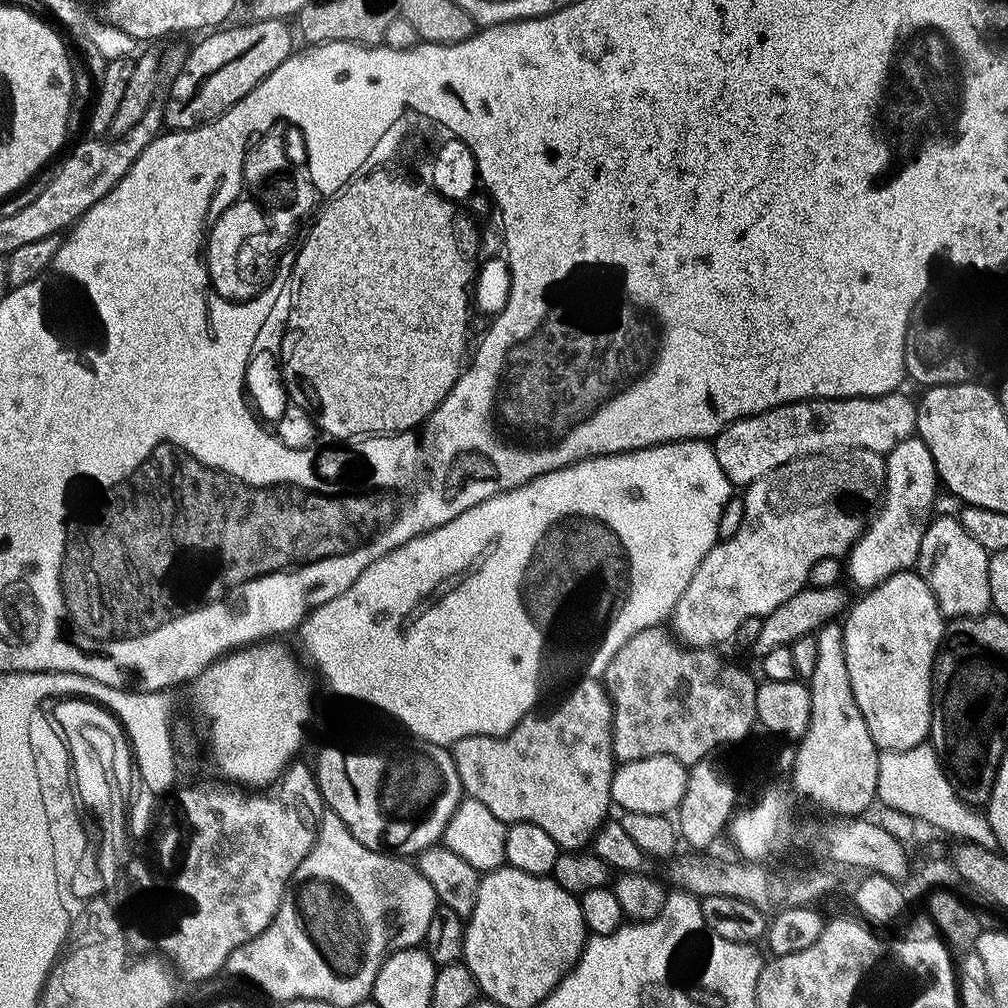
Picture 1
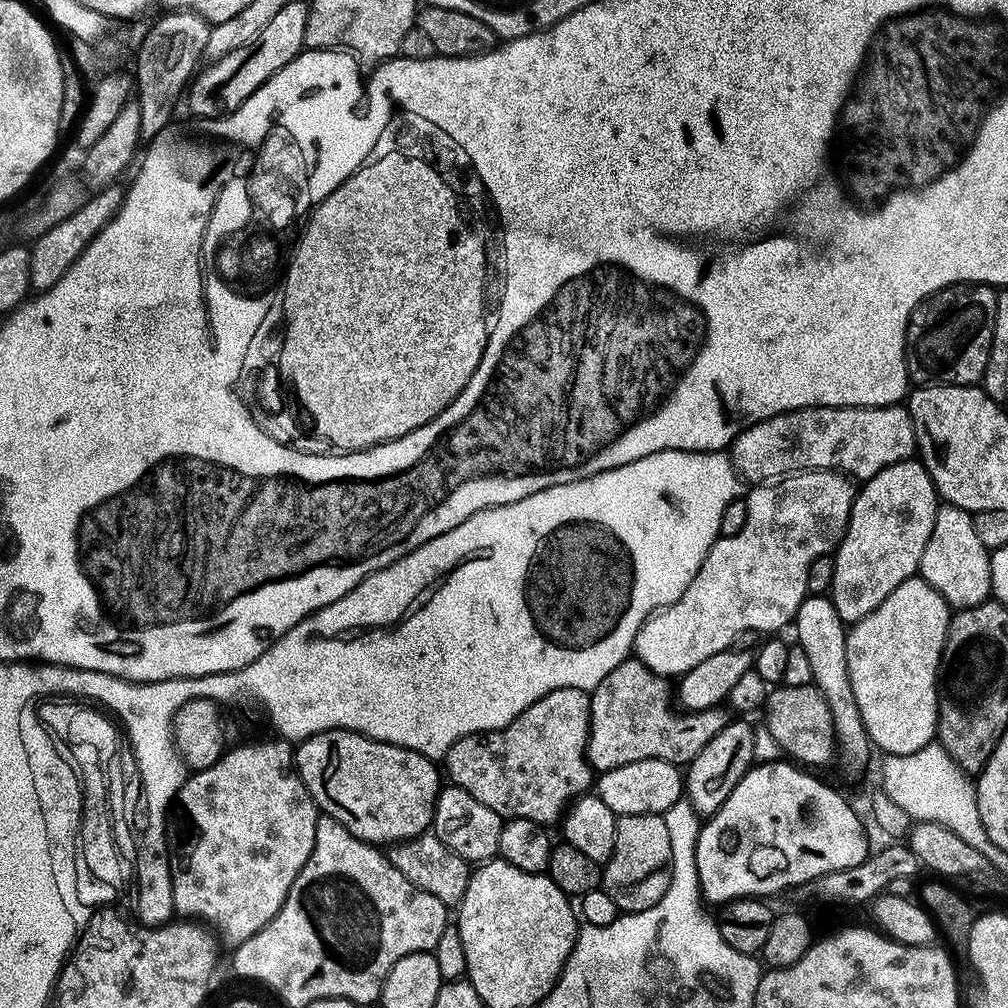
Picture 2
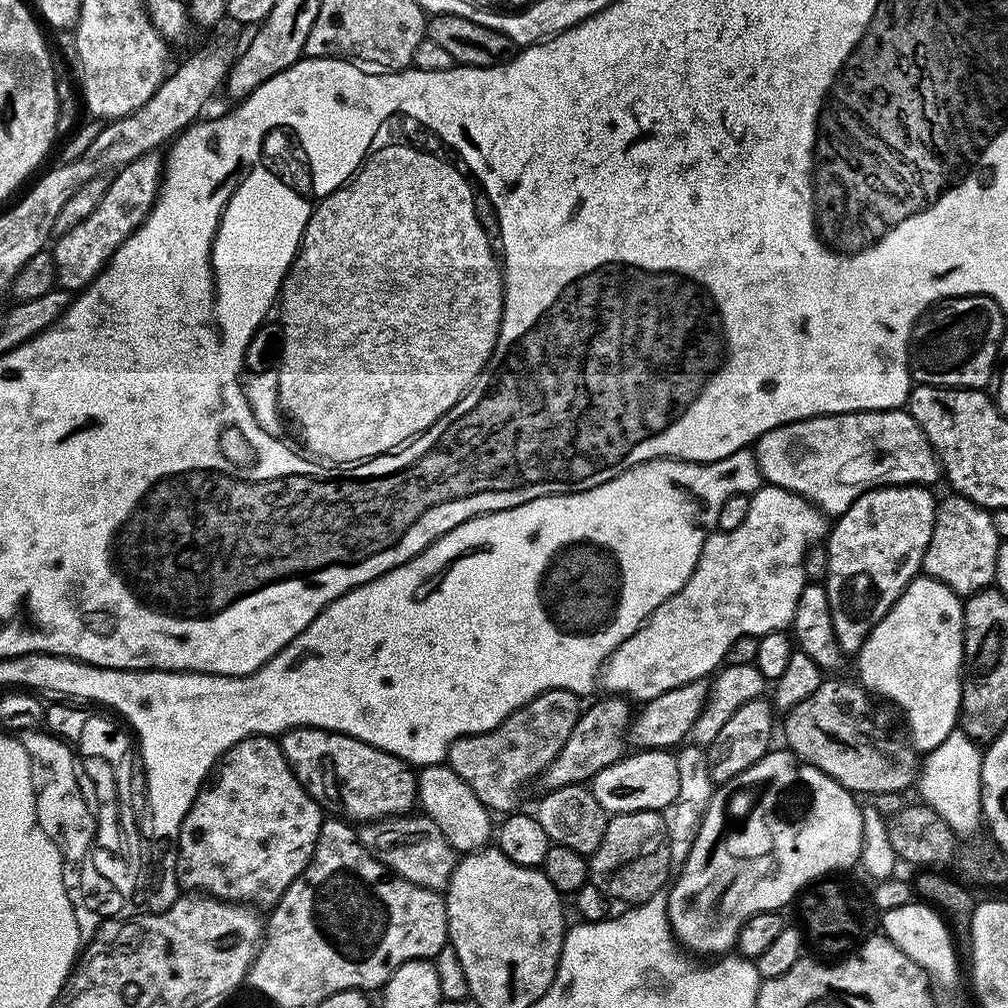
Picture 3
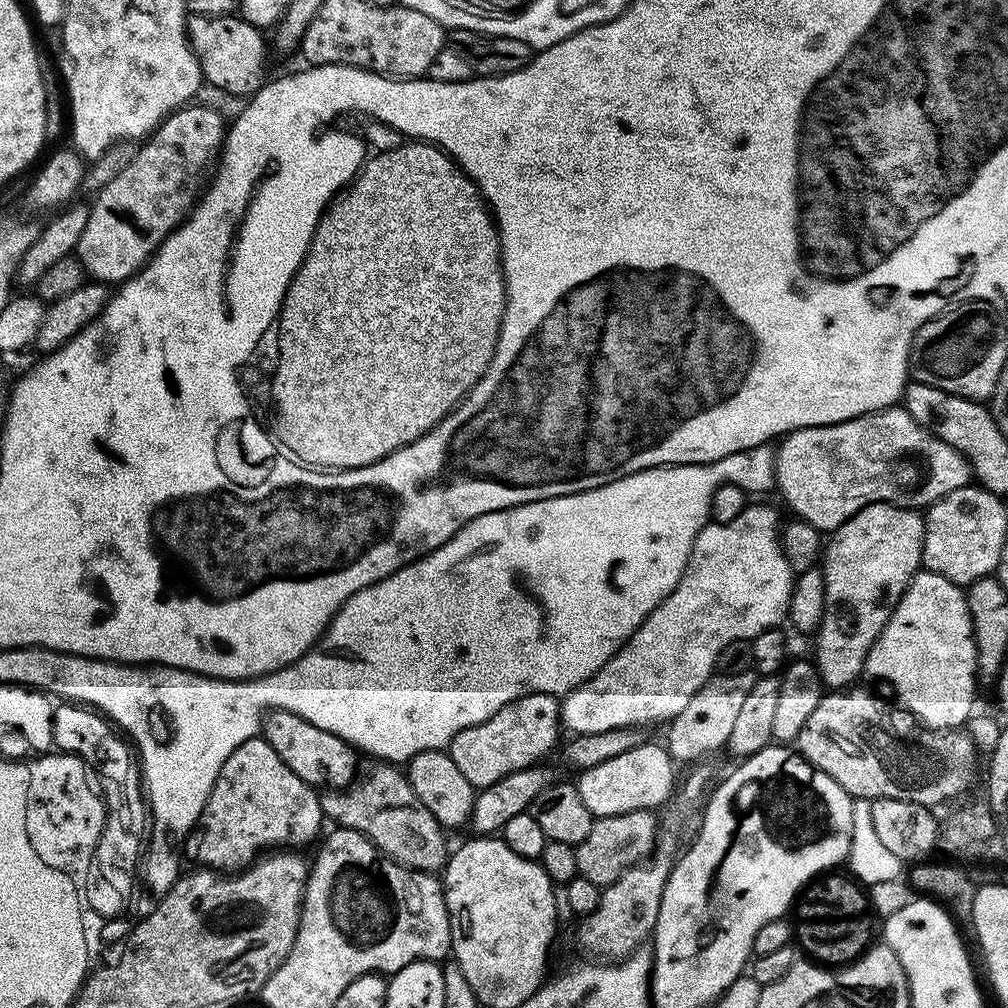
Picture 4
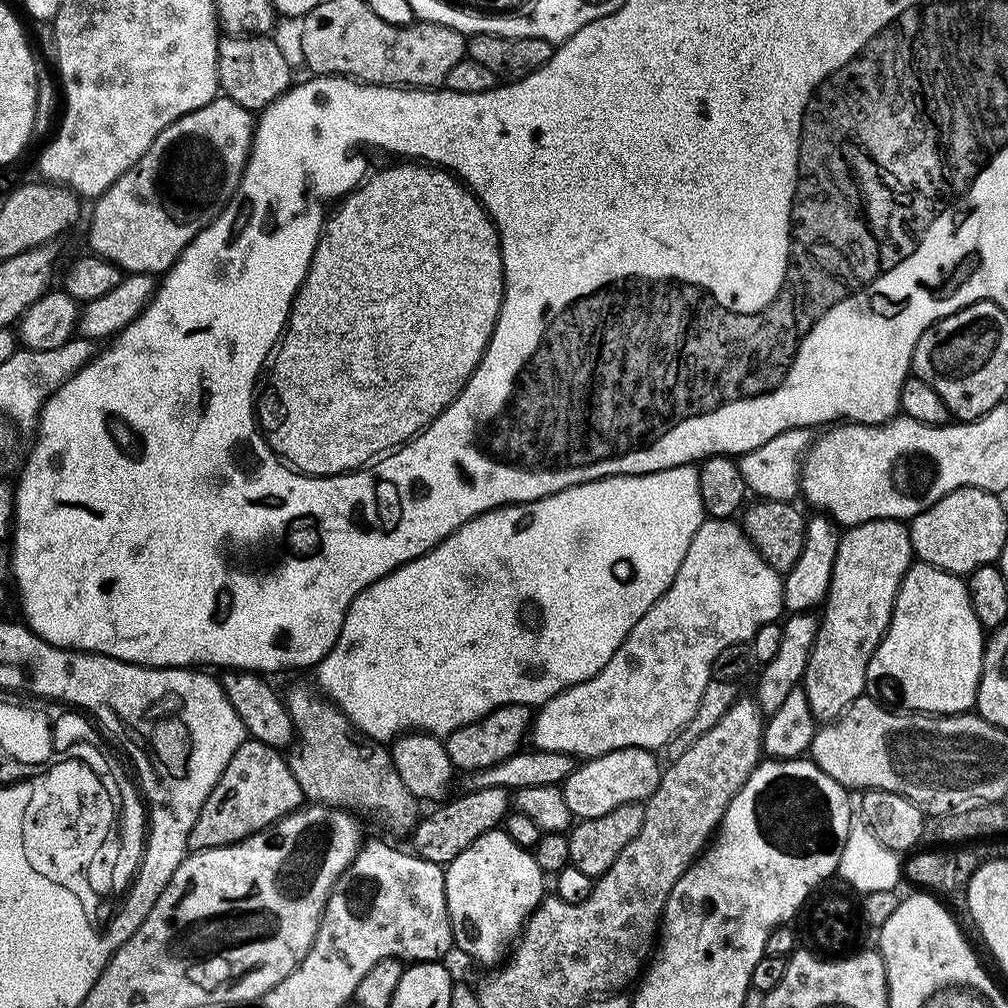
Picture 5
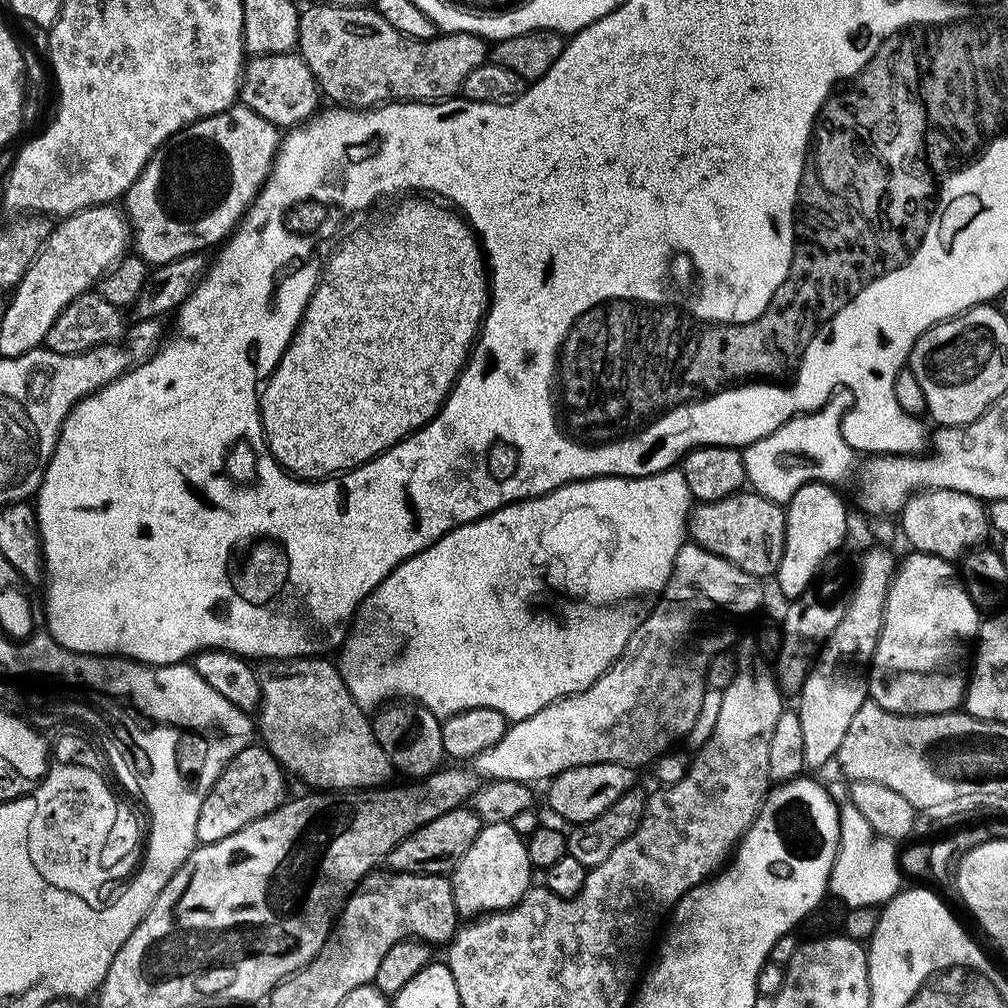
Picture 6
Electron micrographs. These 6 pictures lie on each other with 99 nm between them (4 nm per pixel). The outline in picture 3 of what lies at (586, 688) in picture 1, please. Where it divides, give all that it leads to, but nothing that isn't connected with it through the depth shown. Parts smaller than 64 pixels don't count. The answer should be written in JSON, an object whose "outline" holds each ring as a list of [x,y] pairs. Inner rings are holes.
{"outline":[[[561,688],[543,692],[507,716],[494,730],[455,740],[446,763],[493,813],[511,813],[528,780],[535,781],[558,758],[558,750],[566,746],[566,738],[570,738],[581,711],[582,700],[575,692]]]}

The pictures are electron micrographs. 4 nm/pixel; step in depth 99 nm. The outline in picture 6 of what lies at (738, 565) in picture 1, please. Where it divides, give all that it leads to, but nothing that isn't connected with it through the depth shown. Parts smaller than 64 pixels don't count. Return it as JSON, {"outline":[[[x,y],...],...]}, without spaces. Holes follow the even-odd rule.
{"outline":[[[685,542],[678,550],[678,558],[674,562],[674,570],[670,574],[668,585],[664,587],[659,600],[652,605],[652,610],[649,612],[647,618],[634,630],[630,642],[626,642],[622,654],[613,662],[607,672],[600,675],[598,682],[594,682],[586,690],[582,690],[578,694],[570,694],[566,698],[555,700],[550,706],[538,710],[538,714],[530,714],[530,718],[515,721],[508,728],[506,734],[502,738],[498,738],[498,742],[494,742],[494,746],[482,750],[482,754],[473,757],[470,761],[472,771],[477,776],[488,780],[518,780],[521,782],[544,780],[543,782],[548,782],[551,781],[552,777],[557,776],[558,773],[570,770],[574,766],[586,766],[587,764],[627,764],[629,766],[637,766],[636,764],[648,763],[651,765],[654,758],[659,757],[668,748],[666,747],[667,744],[675,736],[679,736],[679,738],[686,737],[691,727],[694,726],[695,718],[698,716],[699,706],[706,689],[704,671],[708,669],[708,663],[714,653],[725,651],[731,645],[728,644],[732,640],[732,632],[728,629],[728,619],[731,616],[750,615],[764,600],[763,586],[764,584],[759,579],[750,573],[743,572],[734,562],[730,562],[726,558],[722,558],[718,554],[706,550],[701,544]]]}

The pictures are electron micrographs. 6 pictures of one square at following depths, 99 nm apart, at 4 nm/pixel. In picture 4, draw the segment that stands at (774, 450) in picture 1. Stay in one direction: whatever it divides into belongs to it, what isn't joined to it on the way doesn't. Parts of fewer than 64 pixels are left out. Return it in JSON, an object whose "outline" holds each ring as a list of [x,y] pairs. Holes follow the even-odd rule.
{"outline":[[[893,406],[884,408],[880,412],[867,412],[858,418],[850,418],[846,422],[838,422],[837,424],[823,424],[822,426],[810,426],[809,428],[799,428],[788,433],[779,441],[778,447],[775,449],[776,454],[776,482],[775,487],[780,488],[780,492],[784,495],[784,500],[797,512],[795,514],[801,521],[808,523],[821,534],[831,534],[835,532],[838,526],[842,526],[842,522],[846,522],[854,514],[858,514],[858,510],[862,510],[871,504],[897,504],[903,508],[914,508],[917,510],[927,509],[929,504],[938,502],[946,494],[950,494],[959,488],[969,487],[970,484],[970,465],[968,459],[958,450],[954,450],[954,446],[950,446],[946,442],[942,442],[942,438],[938,438],[934,434],[930,434],[918,422],[914,422],[912,415],[902,406]]]}

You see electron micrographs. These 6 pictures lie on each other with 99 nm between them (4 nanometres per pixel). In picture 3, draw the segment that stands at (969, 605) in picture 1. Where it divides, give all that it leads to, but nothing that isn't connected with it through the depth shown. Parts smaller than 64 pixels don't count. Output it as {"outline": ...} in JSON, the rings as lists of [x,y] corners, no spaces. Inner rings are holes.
{"outline":[[[948,494],[936,506],[934,534],[930,534],[930,546],[926,546],[923,575],[942,582],[961,598],[970,597],[978,590],[993,587],[1001,543],[989,509],[962,495]]]}

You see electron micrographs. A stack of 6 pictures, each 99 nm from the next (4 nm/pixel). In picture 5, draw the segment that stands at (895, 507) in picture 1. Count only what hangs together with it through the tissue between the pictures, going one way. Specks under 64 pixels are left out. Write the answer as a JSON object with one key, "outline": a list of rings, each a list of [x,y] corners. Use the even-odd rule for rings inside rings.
{"outline":[[[871,520],[855,524],[840,537],[828,595],[818,616],[820,621],[818,634],[814,638],[810,662],[806,666],[802,681],[806,698],[810,698],[810,710],[817,721],[835,720],[857,698],[865,695],[867,688],[864,687],[869,687],[870,658],[880,645],[888,623],[892,621],[892,608],[896,605],[896,596],[900,593],[900,583],[904,581],[904,575],[914,563],[912,539],[908,530],[909,525],[899,520]]]}

